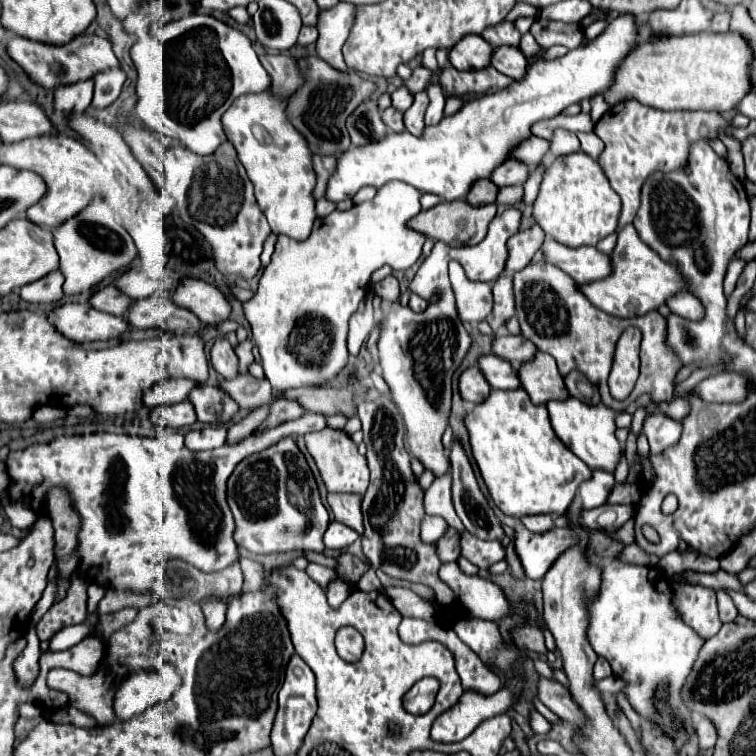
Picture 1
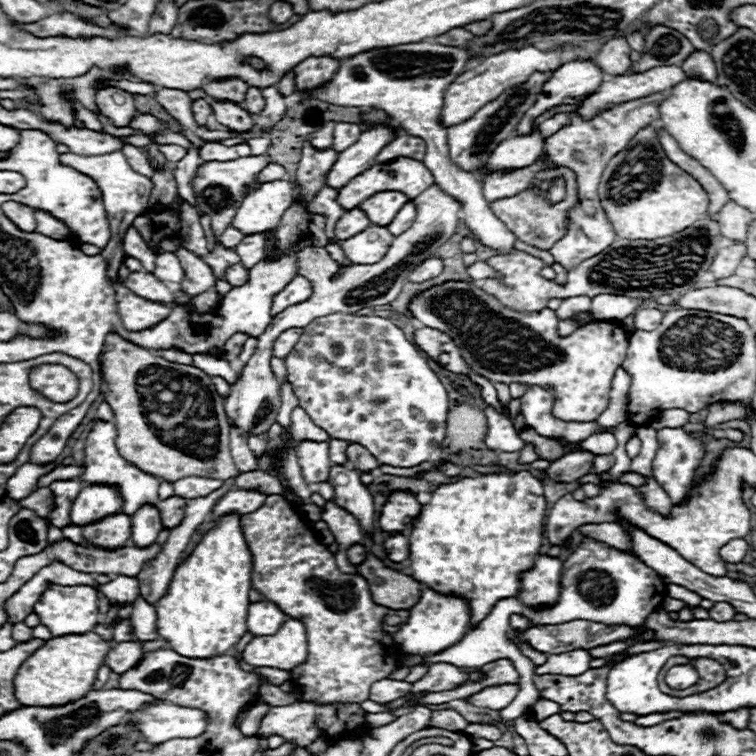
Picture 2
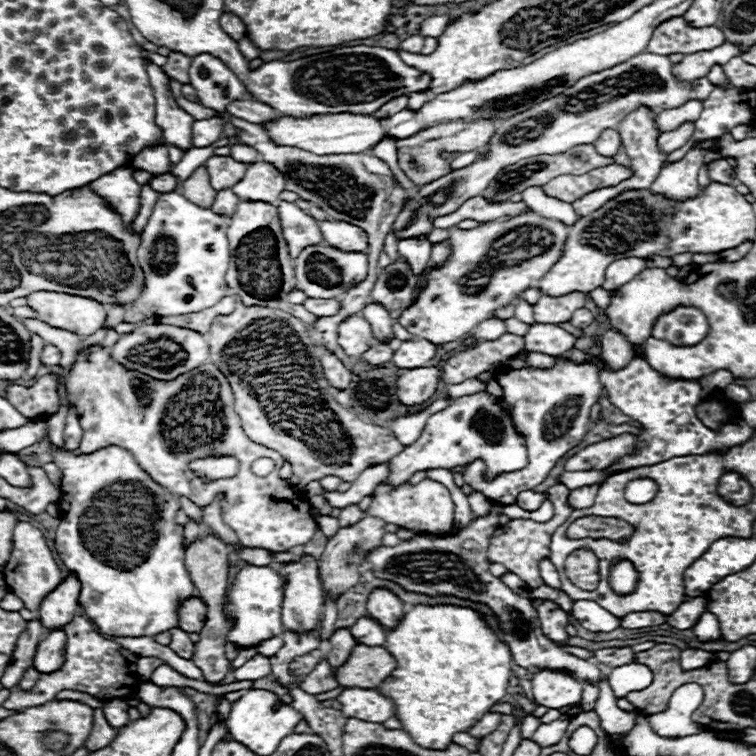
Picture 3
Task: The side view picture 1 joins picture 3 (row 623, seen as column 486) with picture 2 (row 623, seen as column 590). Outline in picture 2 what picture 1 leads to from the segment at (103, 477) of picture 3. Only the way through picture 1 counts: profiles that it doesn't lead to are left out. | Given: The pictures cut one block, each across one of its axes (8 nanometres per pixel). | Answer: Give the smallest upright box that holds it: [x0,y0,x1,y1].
[34,586,98,636]

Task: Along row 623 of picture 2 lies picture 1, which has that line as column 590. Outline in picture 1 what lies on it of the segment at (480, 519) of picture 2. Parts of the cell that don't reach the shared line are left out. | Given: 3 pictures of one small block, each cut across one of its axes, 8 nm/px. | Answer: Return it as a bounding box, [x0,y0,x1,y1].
[466,390,592,516]

